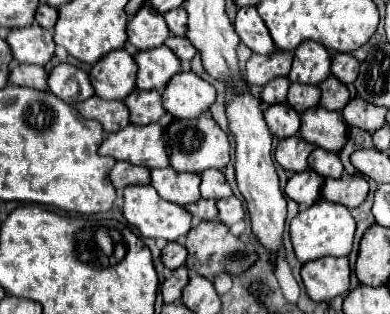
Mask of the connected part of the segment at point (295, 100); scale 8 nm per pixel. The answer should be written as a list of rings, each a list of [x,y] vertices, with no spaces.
[[[291,83],[287,103],[297,111],[303,113],[315,105],[319,105],[319,87],[315,85],[303,85],[303,83]]]

